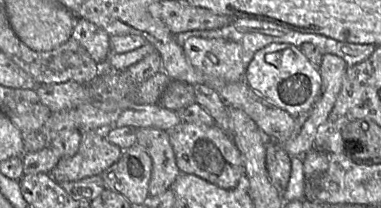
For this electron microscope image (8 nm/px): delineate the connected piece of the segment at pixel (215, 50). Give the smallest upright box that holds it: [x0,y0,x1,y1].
[182,37,245,83]

